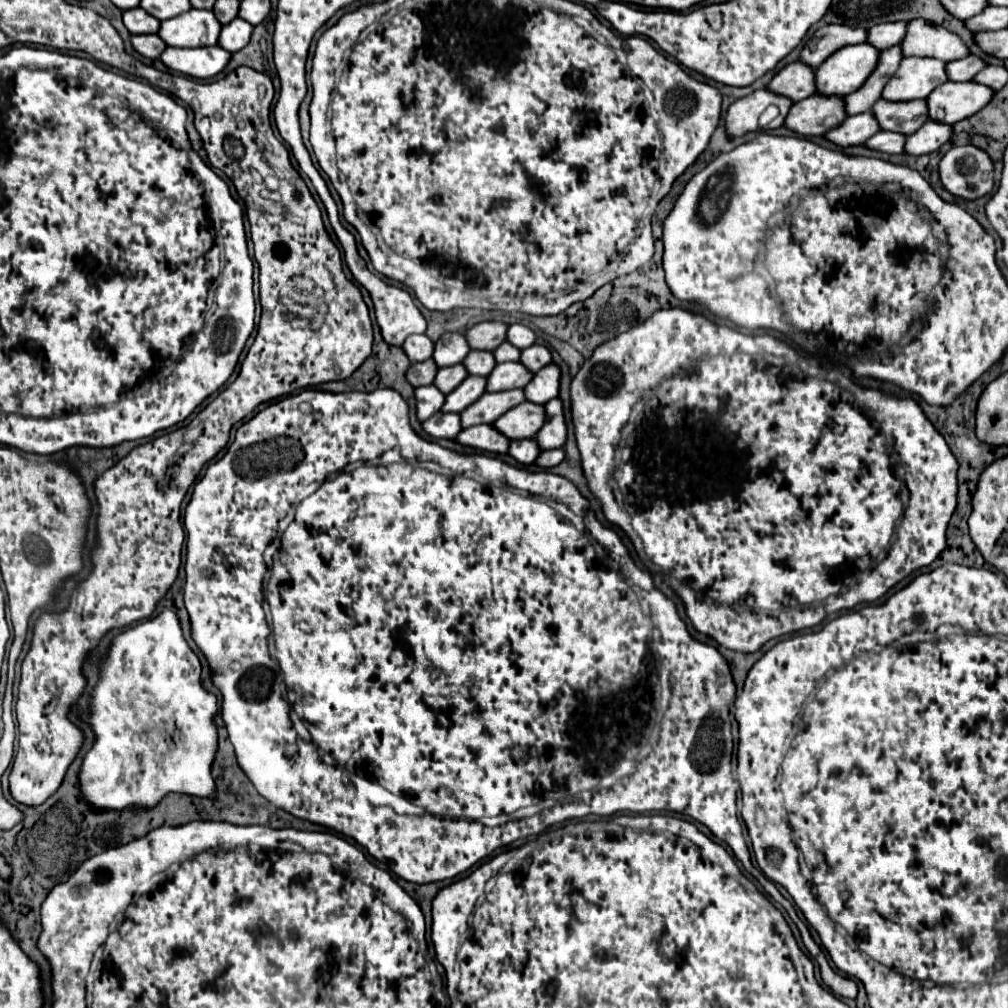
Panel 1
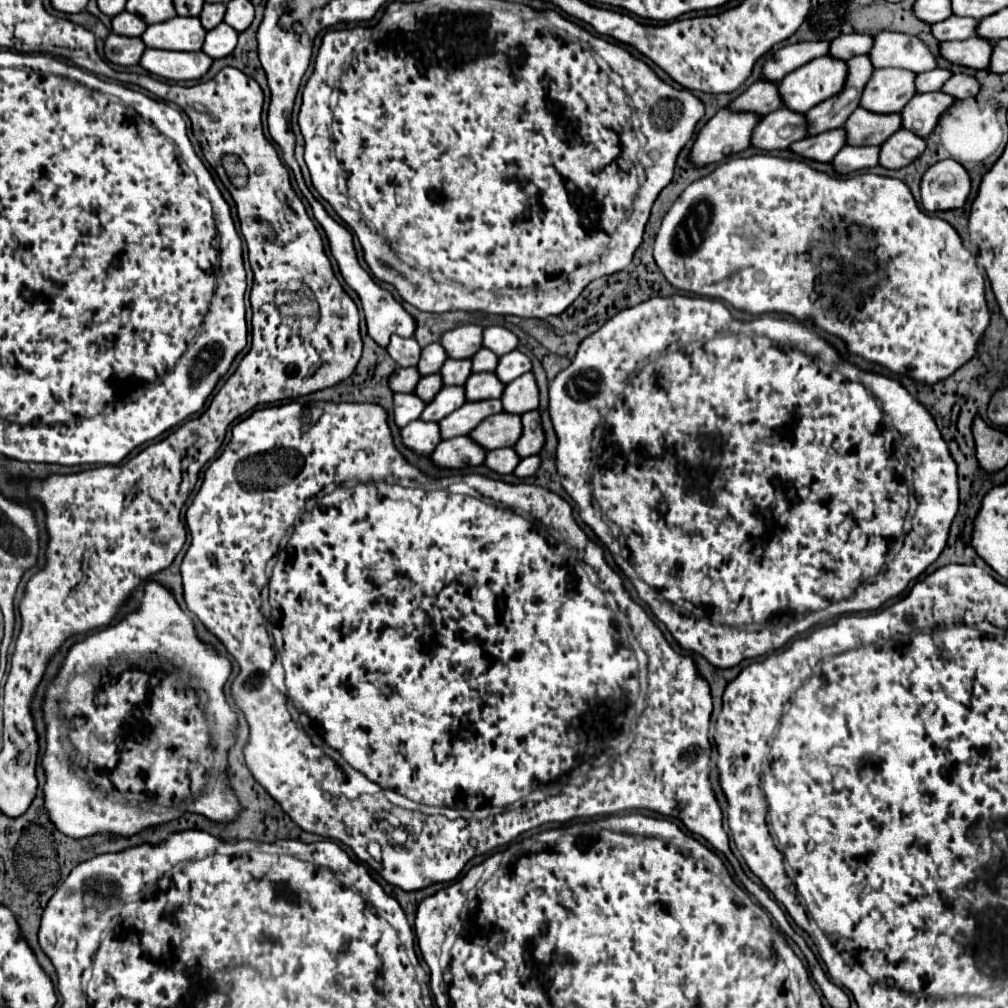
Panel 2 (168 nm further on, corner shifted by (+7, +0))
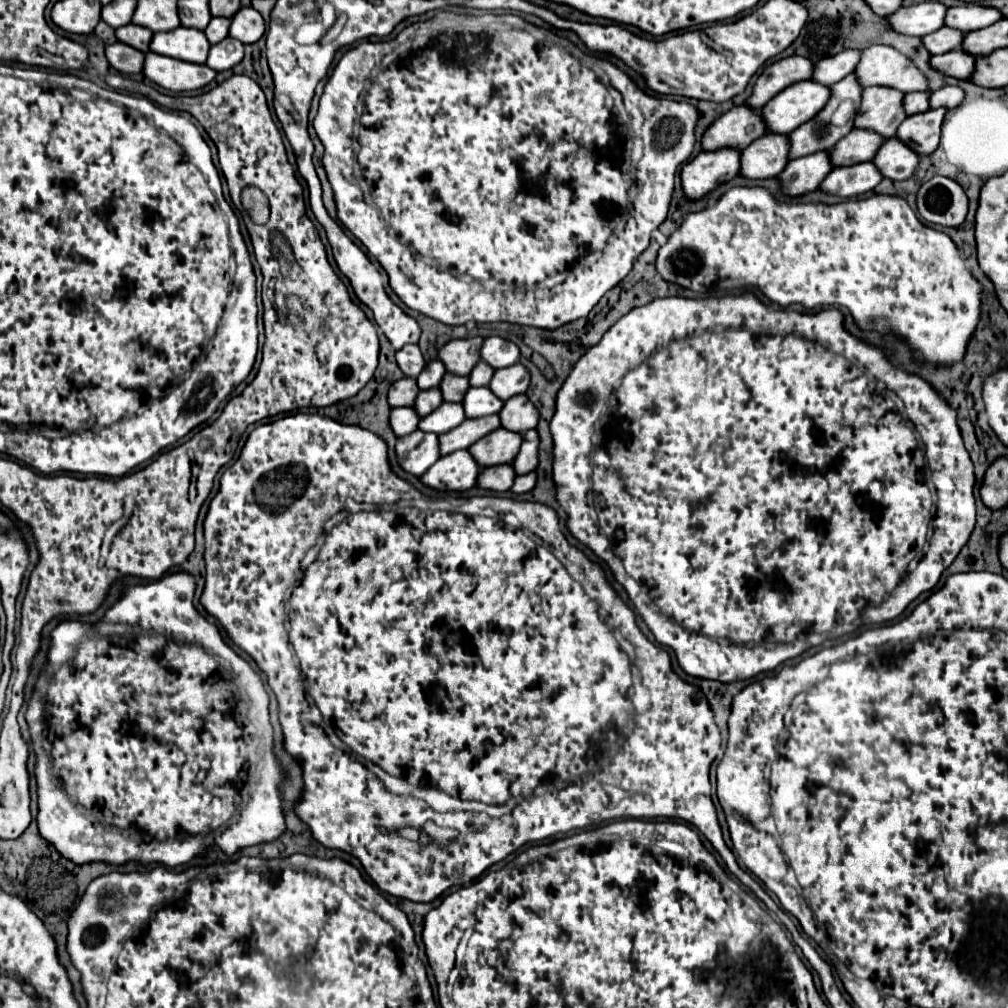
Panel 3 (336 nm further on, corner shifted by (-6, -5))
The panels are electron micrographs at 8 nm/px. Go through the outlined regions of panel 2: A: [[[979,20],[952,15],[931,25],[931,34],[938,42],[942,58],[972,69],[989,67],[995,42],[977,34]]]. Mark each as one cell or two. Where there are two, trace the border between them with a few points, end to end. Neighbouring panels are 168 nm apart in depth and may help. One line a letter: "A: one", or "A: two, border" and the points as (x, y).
A: two, border (977, 34), (963, 39), (941, 42)

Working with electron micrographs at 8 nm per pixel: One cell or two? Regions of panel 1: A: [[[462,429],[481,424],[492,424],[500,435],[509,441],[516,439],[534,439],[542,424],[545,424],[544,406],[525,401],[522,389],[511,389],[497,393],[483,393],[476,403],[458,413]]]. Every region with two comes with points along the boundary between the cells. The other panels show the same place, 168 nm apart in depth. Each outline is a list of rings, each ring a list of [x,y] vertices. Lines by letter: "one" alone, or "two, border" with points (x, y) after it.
A: two, border (525, 401), (507, 410), (491, 423)

